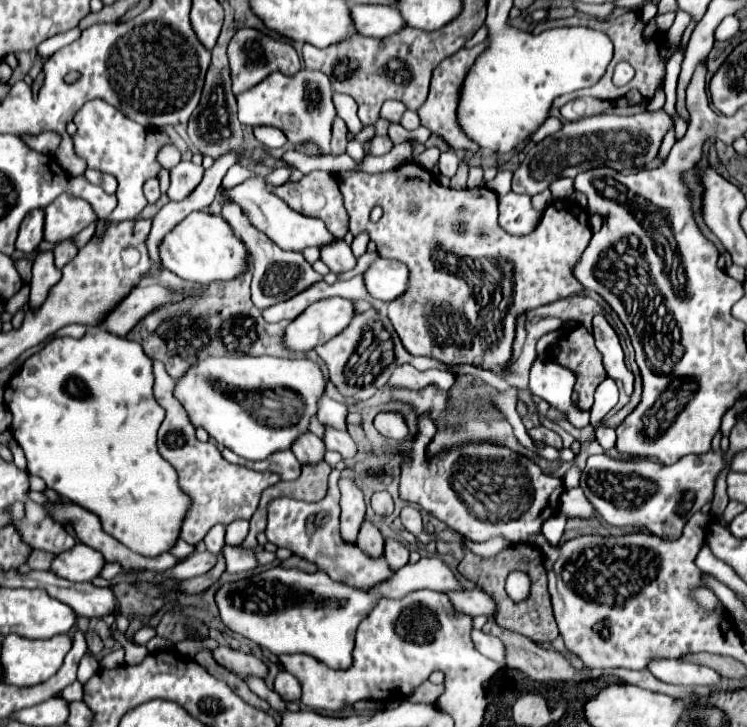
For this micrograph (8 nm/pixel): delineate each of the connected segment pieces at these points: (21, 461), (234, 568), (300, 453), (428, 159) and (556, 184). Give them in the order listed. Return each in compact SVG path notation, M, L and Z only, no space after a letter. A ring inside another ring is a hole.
M12 441L9 446L15 465L20 469L27 468L27 461L23 449L18 445L16 441Z
M224 545L222 555L226 559L226 571L228 573L240 573L240 571L250 571L250 569L258 567L258 561L256 561L252 549Z
M306 431L306 435L302 435L302 437L298 437L294 447L290 447L290 449L300 463L318 463L320 459L324 459L324 451L326 451L322 439L318 439L310 431Z
M428 147L416 161L418 161L418 165L422 165L424 169L432 171L432 167L434 167L436 161L438 161L438 157L440 157L440 149L438 149L438 147Z
M559 177L551 185L553 200L567 199L574 192L574 179Z

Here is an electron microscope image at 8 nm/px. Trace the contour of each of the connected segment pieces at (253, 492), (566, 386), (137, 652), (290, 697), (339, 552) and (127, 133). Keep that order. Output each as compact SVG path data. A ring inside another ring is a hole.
M152 361L152 371L154 371L154 397L166 411L166 419L162 421L158 431L158 453L176 469L182 491L186 491L186 495L192 495L192 507L182 523L180 539L184 539L190 545L198 545L206 537L210 527L214 527L216 523L228 525L236 519L250 519L258 507L260 493L266 487L278 483L280 477L276 473L258 473L248 467L228 463L226 459L222 459L218 447L212 441L200 443L194 437L196 429L190 423L184 407L172 395L174 379L166 373L160 361Z
M534 361L530 369L530 395L540 397L548 401L558 411L564 411L566 419L574 427L586 427L590 421L588 411L580 411L572 403L572 391L574 391L574 373L568 371L562 365L546 363L546 361Z
M117 628L114 630L113 638L124 647L124 661L128 665L138 664L138 661L142 661L148 655L148 649L146 647L134 645Z
M280 671L274 679L274 691L280 695L282 701L298 701L300 699L300 681L286 673L286 671Z
M332 469L328 479L328 495L320 503L306 503L306 501L296 501L288 497L278 497L270 501L266 537L276 547L286 547L294 555L314 563L318 571L330 575L334 581L340 581L340 583L346 583L348 587L358 587L364 591L374 589L378 583L388 581L394 575L394 571L390 569L384 557L370 557L362 549L358 549L358 545L346 543L340 537L338 477L340 477L340 471Z
M102 99L88 101L86 107L82 107L76 113L74 123L78 125L78 133L72 139L74 139L78 155L82 155L88 161L90 169L110 173L116 177L118 182L115 193L118 200L117 207L110 213L110 217L106 221L98 221L98 229L102 229L102 225L108 221L136 219L140 215L140 211L148 205L148 201L142 193L142 185L146 183L146 179L156 177L156 173L160 171L156 153L164 143L170 143L170 139L166 137L164 131L152 133L150 129L130 121L126 115L122 115L122 111L114 109L112 105L108 105Z

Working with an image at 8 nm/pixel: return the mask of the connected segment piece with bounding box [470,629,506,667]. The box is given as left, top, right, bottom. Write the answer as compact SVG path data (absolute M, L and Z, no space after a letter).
M478 629L470 631L470 637L472 637L472 641L474 641L474 647L476 647L482 655L494 659L494 661L500 663L502 667L506 665L506 651L504 651L504 645L502 645L502 641L500 641L498 637L486 635L486 633L478 631Z

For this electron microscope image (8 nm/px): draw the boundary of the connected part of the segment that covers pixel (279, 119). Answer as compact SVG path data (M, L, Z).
M300 69L294 77L284 73L272 73L256 87L238 95L238 121L242 125L258 127L272 125L284 131L288 141L294 147L300 147L312 141L320 155L330 153L330 131L336 119L336 109L332 103L332 85L326 73Z

